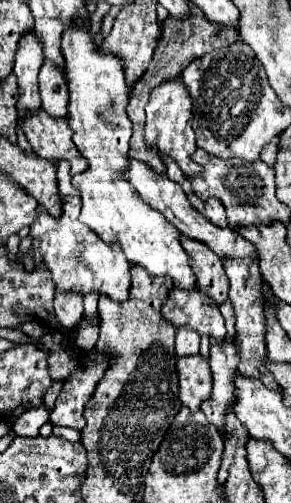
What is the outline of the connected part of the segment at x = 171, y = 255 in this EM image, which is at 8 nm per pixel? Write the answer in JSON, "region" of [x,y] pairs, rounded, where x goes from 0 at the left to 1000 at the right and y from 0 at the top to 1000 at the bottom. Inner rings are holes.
{"region":[[[271,38],[244,46],[210,70],[210,105],[223,117],[223,149],[237,173],[237,209],[230,209],[230,245],[251,256],[251,284],[265,288],[271,304],[306,320],[306,332],[251,352],[251,372],[278,384],[285,416],[278,416],[278,443],[313,451],[361,483],[409,479],[423,503],[436,507],[443,523],[491,527],[519,547],[581,547],[615,575],[663,575],[670,547],[643,523],[643,507],[615,483],[615,459],[595,451],[553,423],[526,419],[485,388],[464,380],[457,368],[430,360],[419,340],[443,332],[436,280],[450,276],[450,241],[430,225],[443,177],[430,165],[430,137],[423,121],[402,109],[347,105],[306,66],[306,42]]]}

